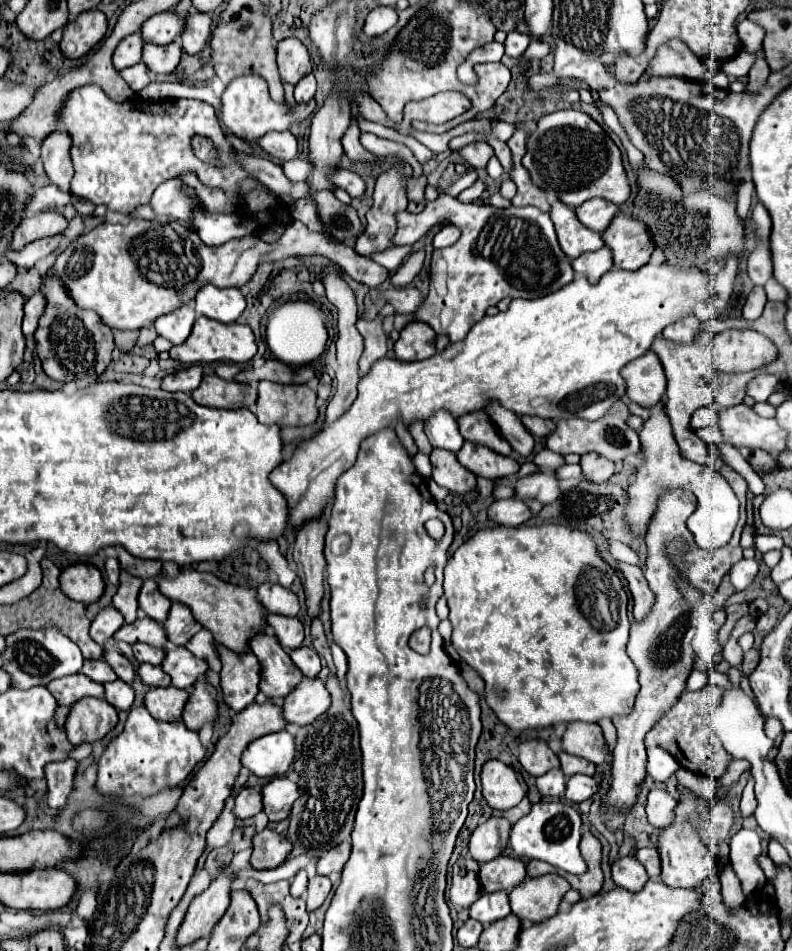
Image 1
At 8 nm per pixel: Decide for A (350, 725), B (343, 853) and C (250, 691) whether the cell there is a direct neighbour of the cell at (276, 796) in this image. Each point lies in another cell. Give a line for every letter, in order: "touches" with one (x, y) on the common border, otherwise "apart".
A: touches (296, 798)
B: apart
C: apart

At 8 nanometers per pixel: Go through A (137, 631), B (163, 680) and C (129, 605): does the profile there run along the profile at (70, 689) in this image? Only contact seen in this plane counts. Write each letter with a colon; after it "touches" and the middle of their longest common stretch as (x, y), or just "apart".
A: apart
B: apart
C: apart

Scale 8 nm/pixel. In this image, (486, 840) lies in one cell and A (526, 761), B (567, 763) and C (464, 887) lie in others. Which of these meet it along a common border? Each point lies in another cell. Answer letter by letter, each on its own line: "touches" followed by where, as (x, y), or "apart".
A: apart
B: apart
C: touches (474, 859)

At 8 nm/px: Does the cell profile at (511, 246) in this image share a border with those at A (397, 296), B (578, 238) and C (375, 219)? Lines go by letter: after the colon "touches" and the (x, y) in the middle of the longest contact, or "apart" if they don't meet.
A: touches (420, 306)
B: touches (557, 239)
C: touches (396, 226)

